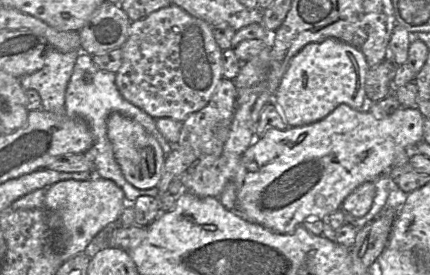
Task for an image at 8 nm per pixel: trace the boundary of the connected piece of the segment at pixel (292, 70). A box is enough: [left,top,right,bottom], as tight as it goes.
[274,38,369,127]

